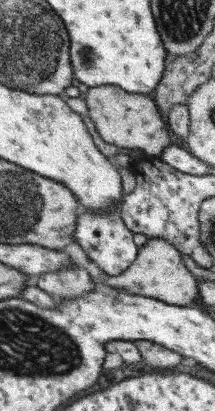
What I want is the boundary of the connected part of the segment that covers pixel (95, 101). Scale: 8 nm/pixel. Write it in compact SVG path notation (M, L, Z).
M117 86L89 87L85 96L88 114L101 138L109 144L130 150L141 150L145 155L160 156L171 145L165 116L158 109L153 97L145 93L128 93Z

